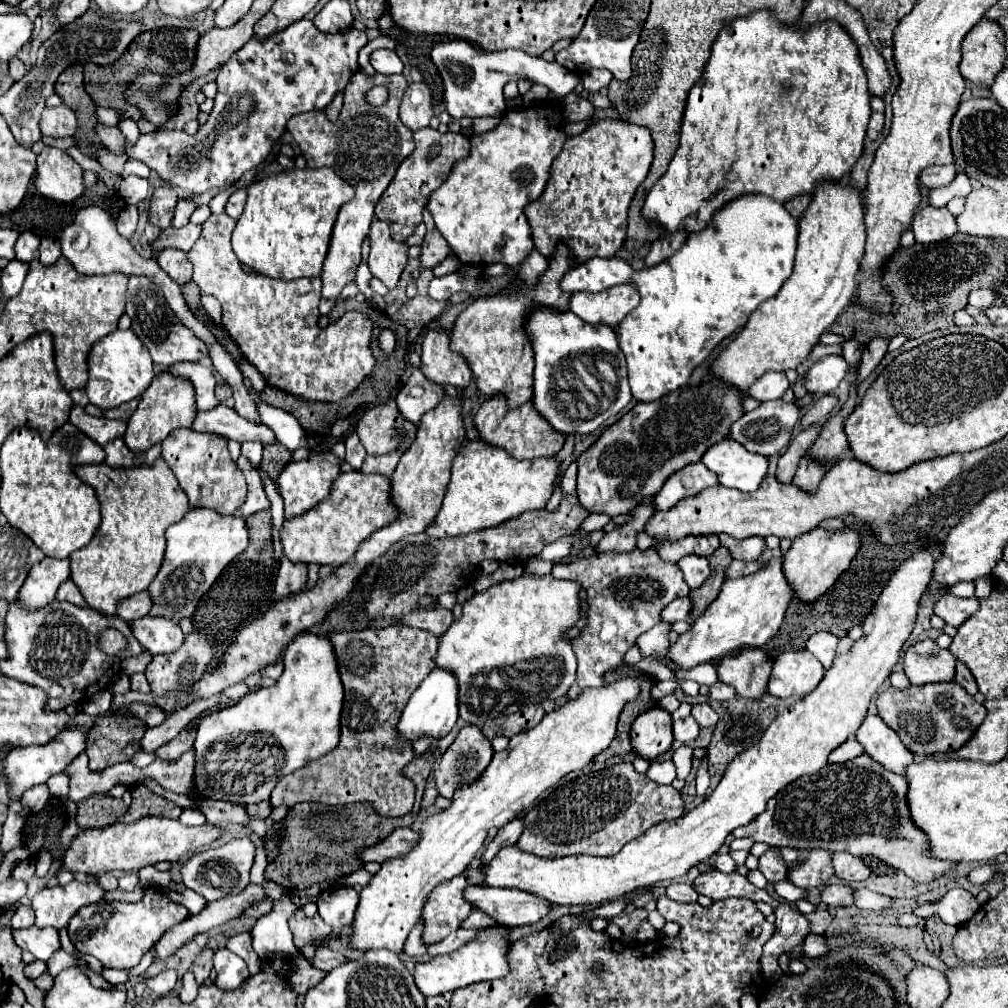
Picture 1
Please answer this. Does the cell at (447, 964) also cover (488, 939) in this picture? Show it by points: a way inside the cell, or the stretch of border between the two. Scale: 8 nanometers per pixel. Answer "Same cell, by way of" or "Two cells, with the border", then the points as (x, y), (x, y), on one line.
Same cell, by way of (461, 960), (478, 959)

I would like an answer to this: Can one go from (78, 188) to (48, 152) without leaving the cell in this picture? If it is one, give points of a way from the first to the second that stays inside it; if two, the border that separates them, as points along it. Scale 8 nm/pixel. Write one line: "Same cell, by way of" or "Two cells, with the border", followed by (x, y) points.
Same cell, by way of (59, 171)

